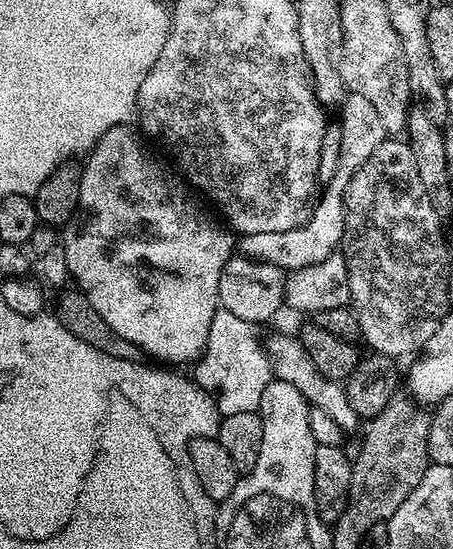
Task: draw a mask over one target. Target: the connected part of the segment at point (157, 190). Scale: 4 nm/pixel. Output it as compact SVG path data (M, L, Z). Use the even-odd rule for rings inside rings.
M131 124L109 128L95 141L95 145L91 147L86 155L85 161L87 163L82 164L79 176L80 200L77 211L79 227L72 234L65 235L64 238L62 235L61 245L65 252L65 260L69 264L69 272L74 285L79 285L76 287L87 297L87 303L99 313L101 320L105 320L105 324L109 329L117 332L117 336L129 340L129 344L139 347L144 355L152 354L153 357L160 358L163 362L192 361L191 363L194 363L202 358L203 351L207 349L207 344L211 340L213 333L211 325L216 325L217 311L220 309L219 285L221 284L221 272L225 268L227 261L236 253L237 238L226 225L220 224L218 226L203 211L204 203L196 197L192 187L180 177L176 167L170 161L167 161L168 163L162 162L146 144L148 145L141 137L140 131Z

